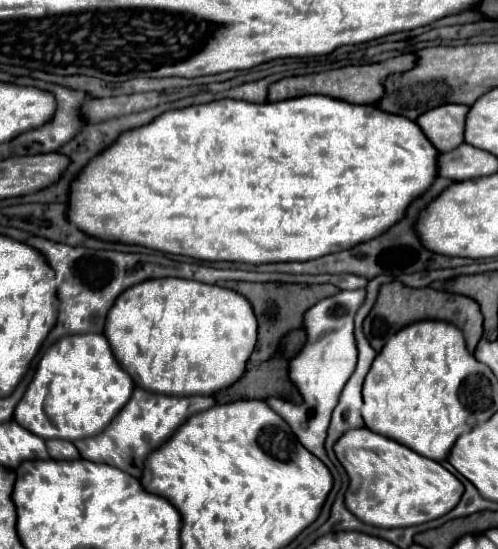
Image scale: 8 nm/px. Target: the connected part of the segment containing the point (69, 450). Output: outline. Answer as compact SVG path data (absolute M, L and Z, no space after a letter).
M46 439L46 447L52 459L78 459L80 457L80 453L76 453L76 447L64 439Z

